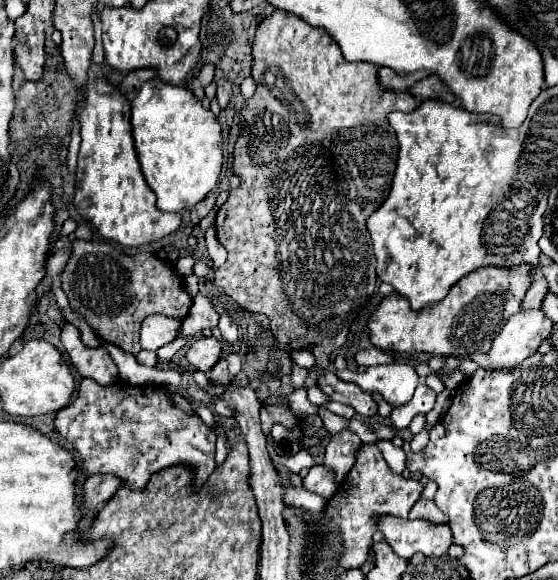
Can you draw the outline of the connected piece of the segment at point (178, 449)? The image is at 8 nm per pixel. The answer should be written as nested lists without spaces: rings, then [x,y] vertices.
[[[91,378],[81,380],[81,390],[75,400],[57,412],[53,422],[57,434],[79,454],[87,478],[95,474],[115,474],[123,480],[123,486],[143,490],[157,470],[183,464],[193,470],[195,490],[203,486],[215,466],[217,436],[197,414],[189,416],[175,408],[167,398],[166,389],[164,386],[130,386],[124,382],[97,386]]]

